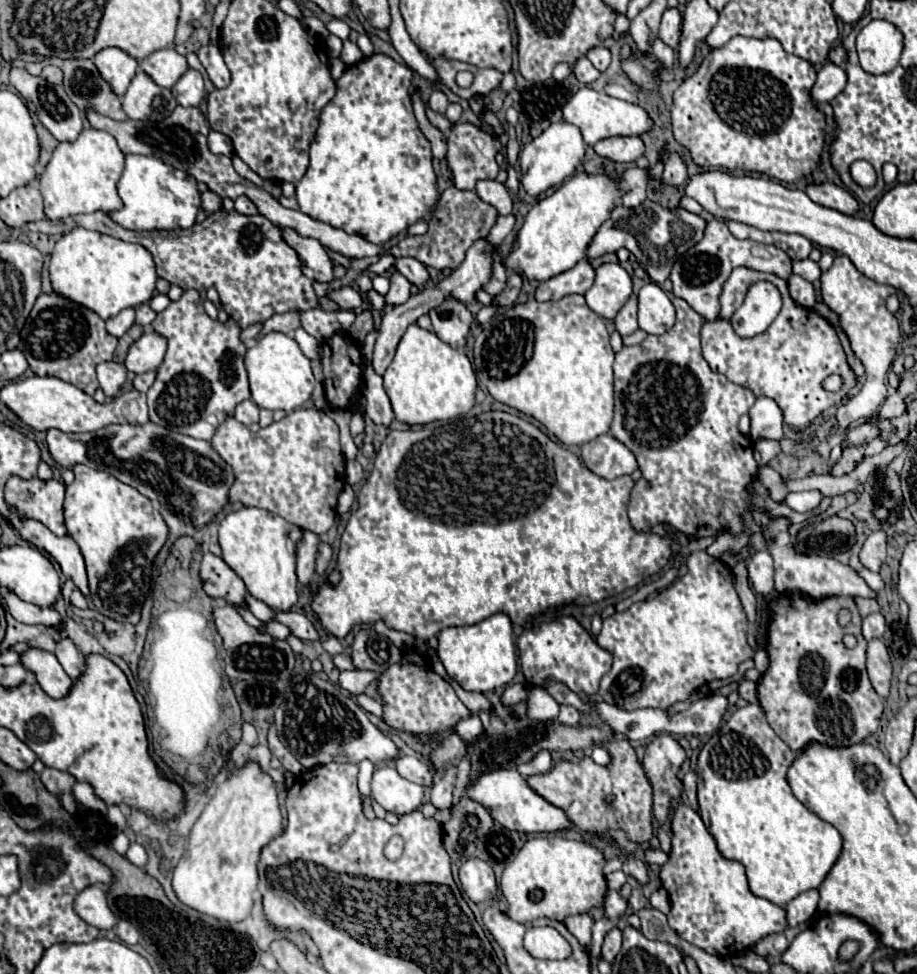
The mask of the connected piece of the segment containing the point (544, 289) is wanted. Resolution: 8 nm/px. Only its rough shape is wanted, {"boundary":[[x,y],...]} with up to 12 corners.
{"boundary":[[588,260],[540,282],[538,302],[586,294],[594,282]]}

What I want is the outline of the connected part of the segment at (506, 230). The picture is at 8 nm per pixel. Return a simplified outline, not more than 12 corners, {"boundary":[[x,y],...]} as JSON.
{"boundary":[[514,214],[500,216],[486,236],[488,242],[500,246],[512,232]]}

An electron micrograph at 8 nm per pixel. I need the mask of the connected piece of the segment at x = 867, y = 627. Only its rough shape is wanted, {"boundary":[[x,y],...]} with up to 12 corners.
{"boundary":[[884,616],[864,618],[862,634],[866,640],[882,638],[886,630]]}

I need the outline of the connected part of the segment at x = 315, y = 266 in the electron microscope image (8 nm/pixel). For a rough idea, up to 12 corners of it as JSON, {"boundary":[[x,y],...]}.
{"boundary":[[282,230],[298,252],[302,270],[316,282],[332,282],[324,246],[296,230]]}

